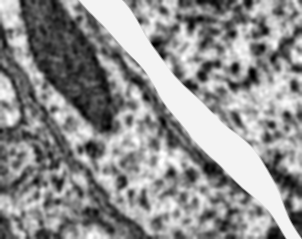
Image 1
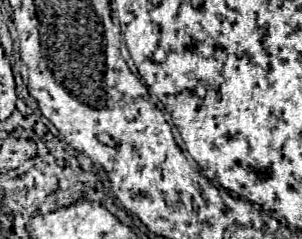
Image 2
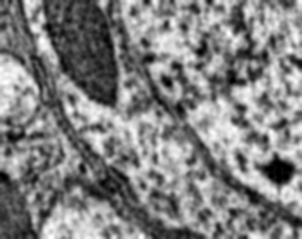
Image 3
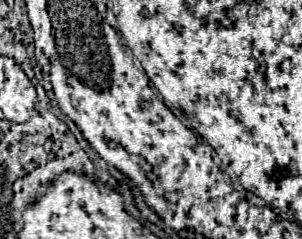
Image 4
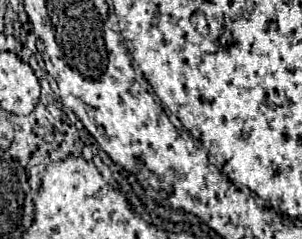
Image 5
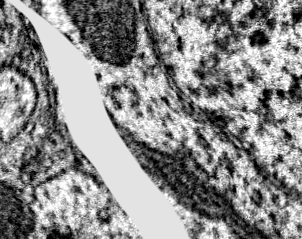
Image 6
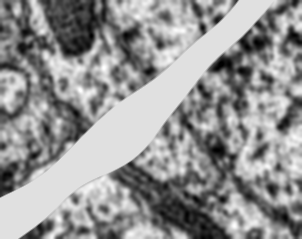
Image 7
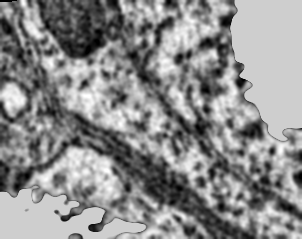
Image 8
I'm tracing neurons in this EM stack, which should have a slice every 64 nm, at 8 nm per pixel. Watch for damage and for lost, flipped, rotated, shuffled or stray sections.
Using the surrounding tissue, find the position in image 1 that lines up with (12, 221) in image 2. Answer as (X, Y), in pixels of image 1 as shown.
(16, 233)

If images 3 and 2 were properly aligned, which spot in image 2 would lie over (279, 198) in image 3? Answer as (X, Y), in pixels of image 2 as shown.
(265, 199)

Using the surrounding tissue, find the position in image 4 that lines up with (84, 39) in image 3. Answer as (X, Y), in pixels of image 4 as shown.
(83, 38)

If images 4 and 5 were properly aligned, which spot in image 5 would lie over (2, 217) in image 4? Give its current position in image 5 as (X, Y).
(18, 213)

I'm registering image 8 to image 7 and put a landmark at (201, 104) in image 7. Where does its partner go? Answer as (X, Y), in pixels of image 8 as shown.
(178, 85)

